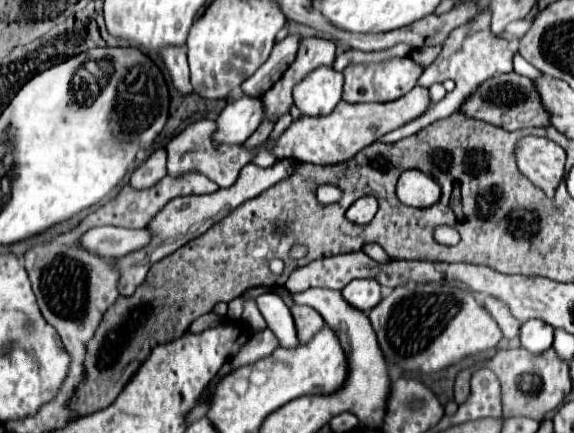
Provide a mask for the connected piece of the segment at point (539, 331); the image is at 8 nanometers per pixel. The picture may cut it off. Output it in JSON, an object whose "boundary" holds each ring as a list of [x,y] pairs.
{"boundary":[[[528,320],[520,328],[520,342],[532,354],[548,350],[552,346],[552,338],[554,338],[554,328],[540,320]]]}

